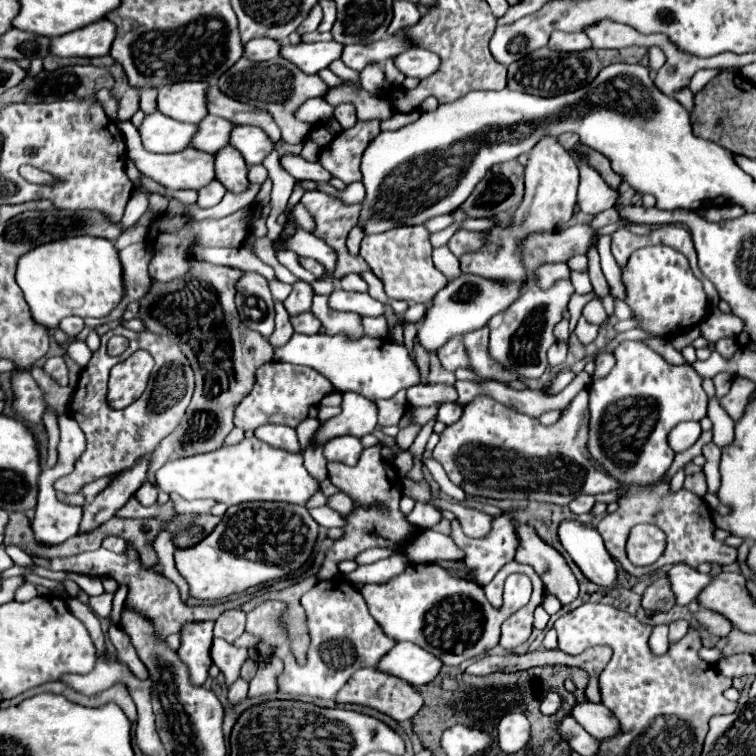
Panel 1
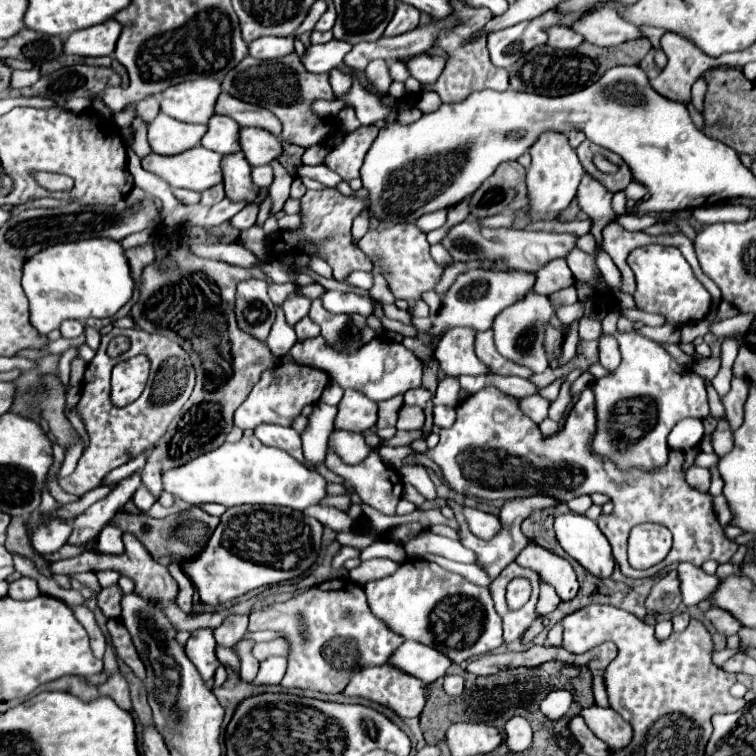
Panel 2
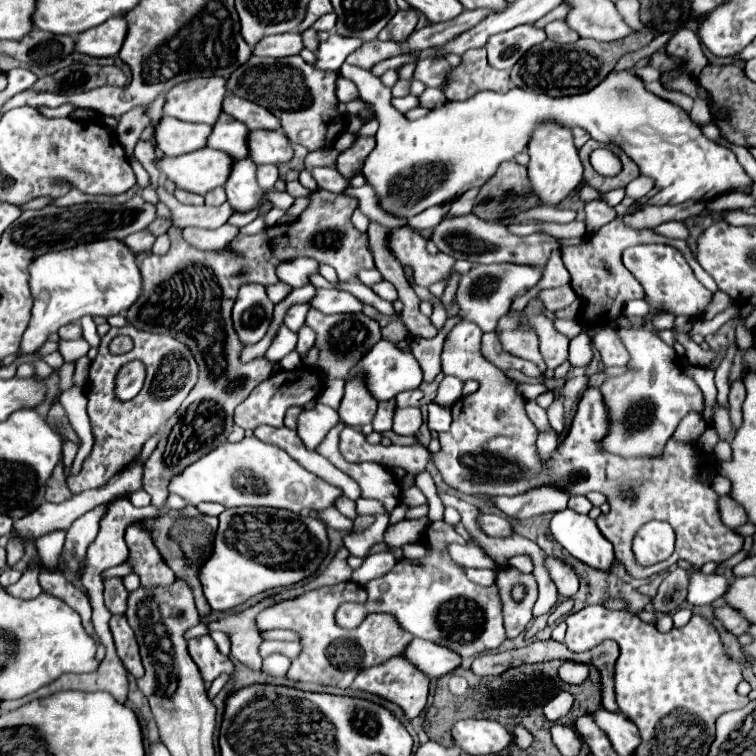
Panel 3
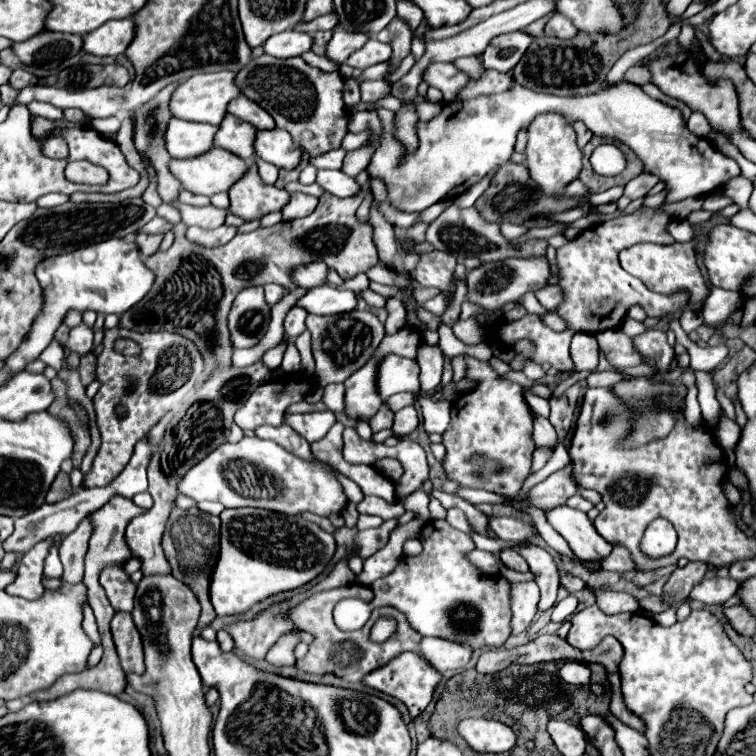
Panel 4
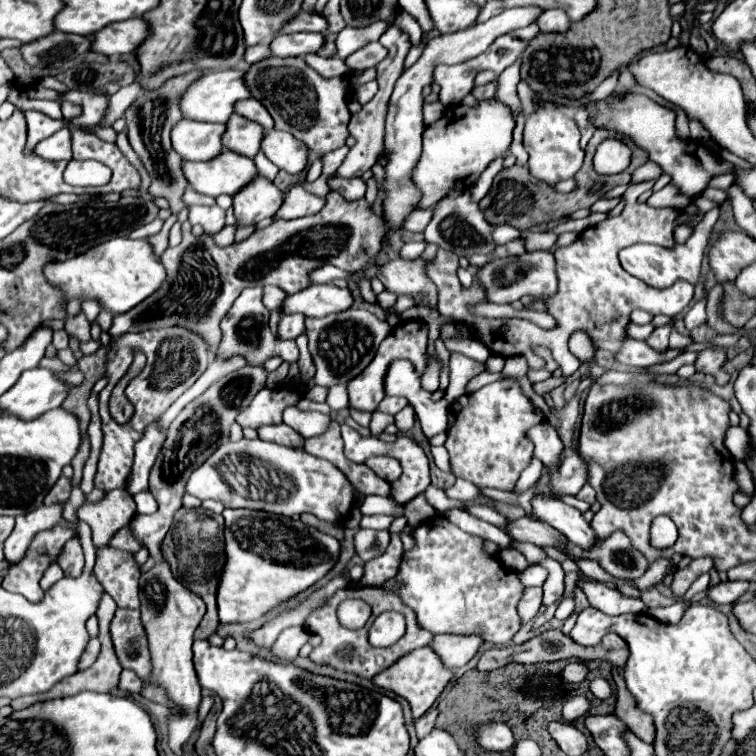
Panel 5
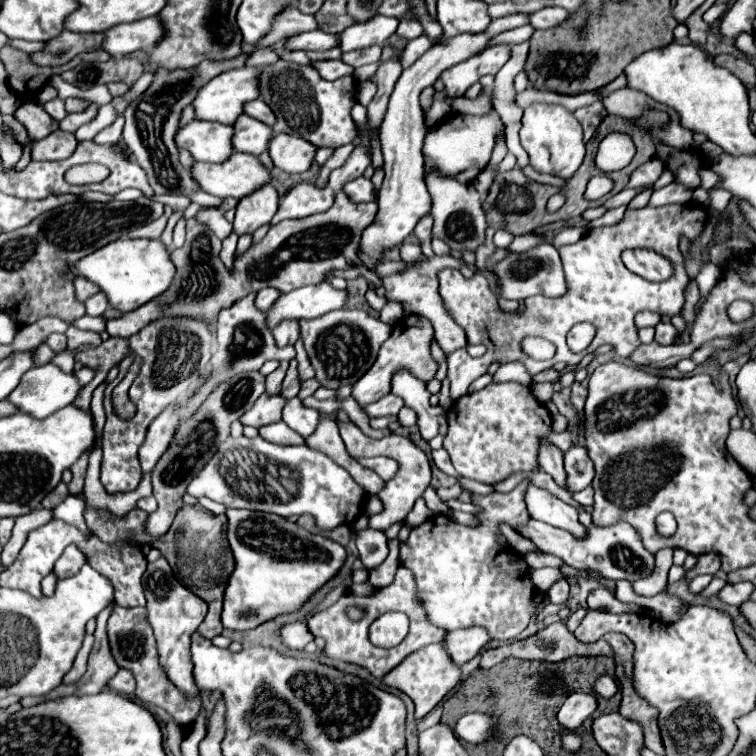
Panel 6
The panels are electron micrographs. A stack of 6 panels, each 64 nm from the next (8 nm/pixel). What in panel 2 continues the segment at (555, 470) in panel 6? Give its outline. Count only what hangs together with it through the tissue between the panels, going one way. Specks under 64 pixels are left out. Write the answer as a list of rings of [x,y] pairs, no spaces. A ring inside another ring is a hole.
[[[538,392],[532,394],[532,396],[524,396],[524,398],[518,398],[518,404],[520,404],[520,410],[532,418],[534,422],[542,422],[546,416],[548,416],[548,410],[552,406],[552,400],[546,400],[542,398]]]

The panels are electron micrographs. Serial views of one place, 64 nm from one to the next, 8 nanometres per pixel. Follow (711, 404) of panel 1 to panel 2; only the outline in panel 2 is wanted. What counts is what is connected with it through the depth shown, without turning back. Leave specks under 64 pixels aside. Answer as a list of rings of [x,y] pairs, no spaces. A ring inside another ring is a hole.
[[[720,418],[716,422],[718,422],[718,426],[716,426],[714,434],[712,434],[712,446],[714,446],[714,452],[718,456],[722,456],[722,454],[726,454],[726,452],[732,450],[734,436],[732,436],[732,428],[730,428],[730,424],[728,424],[726,418]]]

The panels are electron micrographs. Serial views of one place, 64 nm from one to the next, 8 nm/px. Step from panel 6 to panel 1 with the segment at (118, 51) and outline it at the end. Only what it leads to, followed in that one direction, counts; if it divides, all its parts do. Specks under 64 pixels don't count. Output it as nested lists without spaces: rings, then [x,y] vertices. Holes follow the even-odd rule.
[[[102,18],[98,22],[92,22],[84,28],[74,30],[70,34],[52,38],[50,54],[60,56],[60,58],[106,56],[114,36],[116,36],[116,26],[112,26],[110,20]]]

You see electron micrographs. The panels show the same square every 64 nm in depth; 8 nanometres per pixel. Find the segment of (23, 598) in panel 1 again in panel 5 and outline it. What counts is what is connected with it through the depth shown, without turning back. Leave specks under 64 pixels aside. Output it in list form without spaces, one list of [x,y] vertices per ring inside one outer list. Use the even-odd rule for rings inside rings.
[[[54,526],[48,532],[40,532],[40,536],[32,540],[26,556],[8,568],[2,586],[8,592],[22,594],[30,602],[38,602],[44,596],[44,590],[40,588],[40,578],[44,570],[48,568],[50,560],[58,556],[66,540],[70,540],[72,536],[74,530],[61,526]]]

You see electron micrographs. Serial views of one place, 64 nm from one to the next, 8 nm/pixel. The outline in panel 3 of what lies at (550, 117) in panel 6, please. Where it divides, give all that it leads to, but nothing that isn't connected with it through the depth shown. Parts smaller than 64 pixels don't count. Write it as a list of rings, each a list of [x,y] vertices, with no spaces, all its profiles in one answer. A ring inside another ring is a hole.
[[[540,124],[540,128],[536,128],[536,132],[532,134],[528,154],[528,178],[534,194],[540,198],[542,204],[558,206],[582,182],[582,162],[578,158],[578,150],[572,142],[572,132],[568,128],[560,128],[560,124]]]

